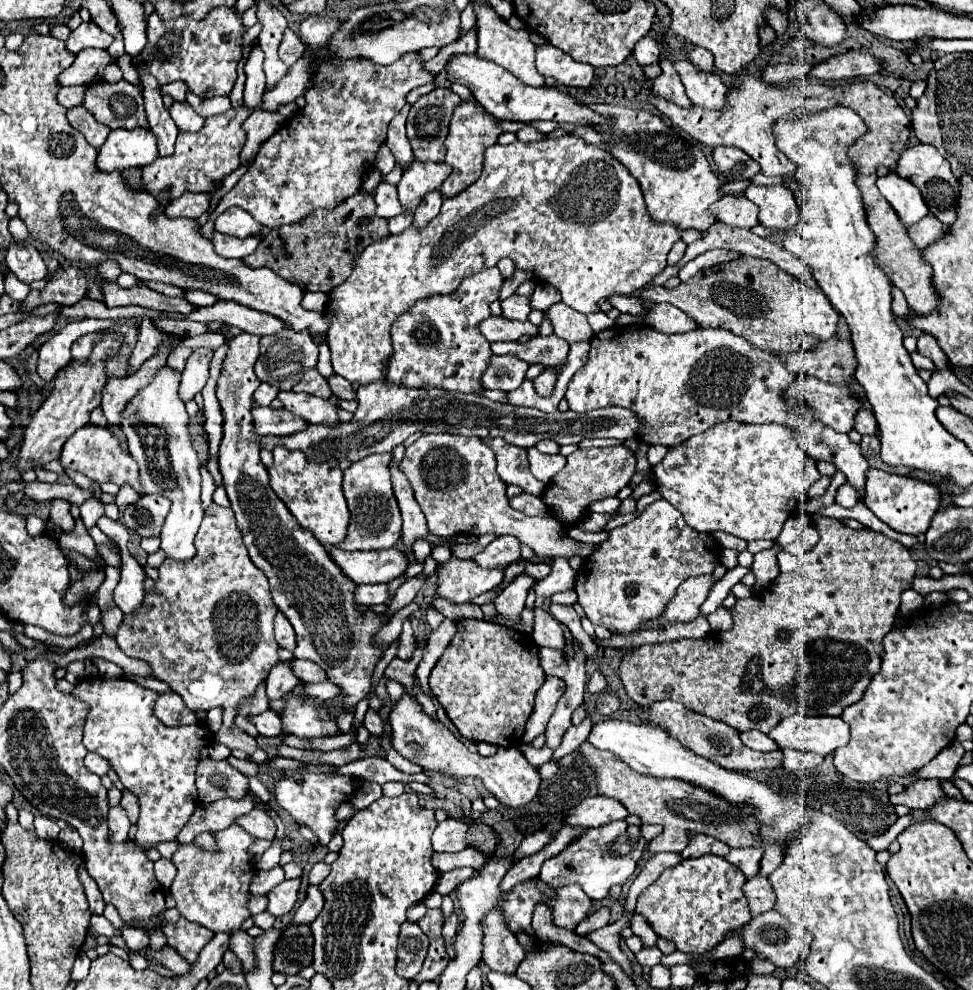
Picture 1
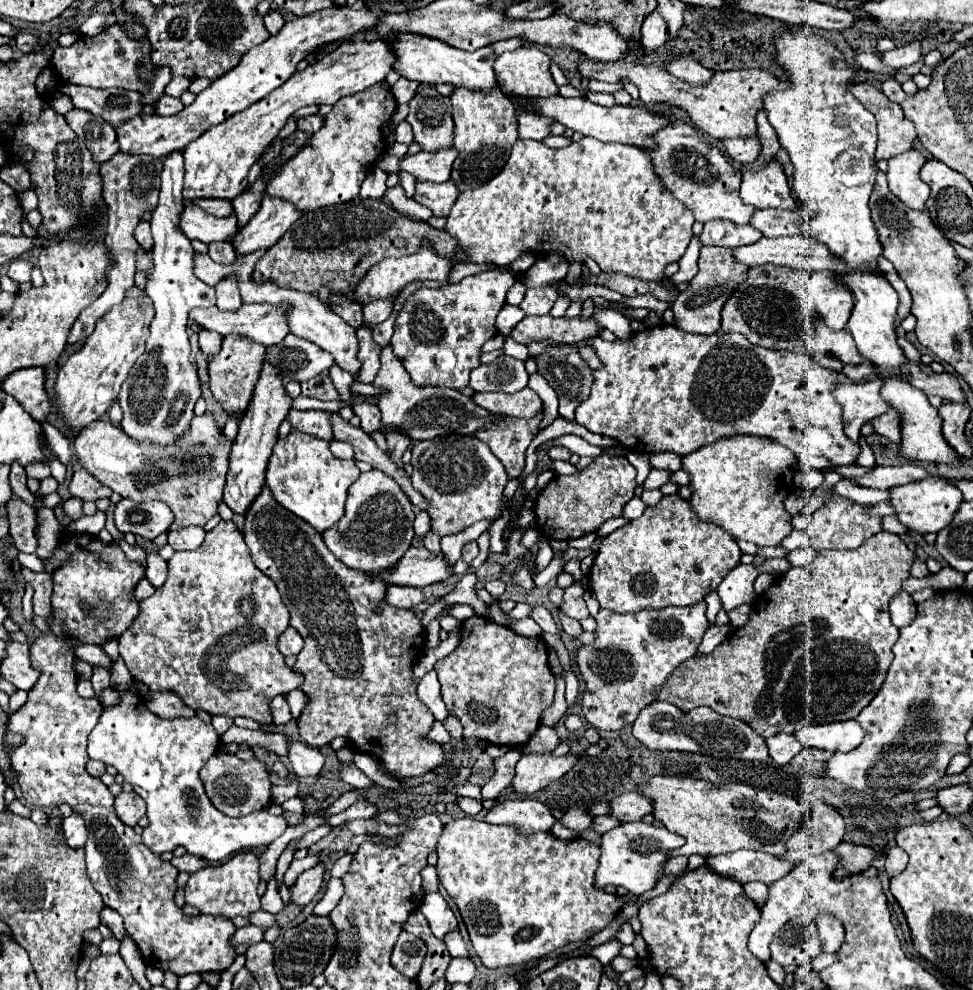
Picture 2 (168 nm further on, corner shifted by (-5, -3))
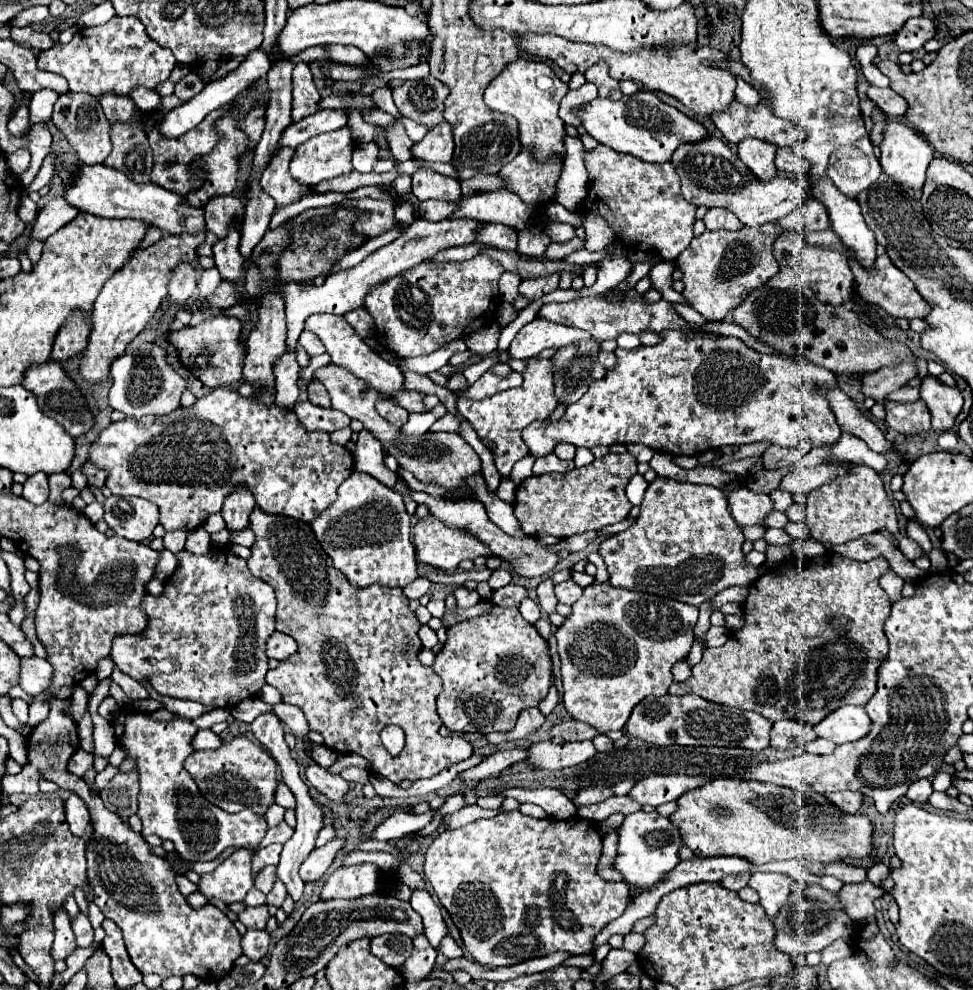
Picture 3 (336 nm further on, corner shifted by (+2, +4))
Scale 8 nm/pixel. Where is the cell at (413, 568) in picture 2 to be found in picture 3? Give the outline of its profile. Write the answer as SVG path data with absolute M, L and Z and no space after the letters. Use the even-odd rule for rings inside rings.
M427 516L413 530L417 564L427 564L445 572L455 572L461 560L489 556L489 548L463 530L445 528L437 518Z

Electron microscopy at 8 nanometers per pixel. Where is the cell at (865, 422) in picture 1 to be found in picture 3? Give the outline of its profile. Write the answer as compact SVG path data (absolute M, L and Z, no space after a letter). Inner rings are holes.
M923 400L917 402L887 402L885 404L885 426L899 434L919 434L931 428L931 416Z

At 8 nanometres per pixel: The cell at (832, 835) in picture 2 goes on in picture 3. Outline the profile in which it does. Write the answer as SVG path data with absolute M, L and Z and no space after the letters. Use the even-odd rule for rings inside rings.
M833 792L829 796L825 796L833 806L837 806L841 812L851 812L851 814L857 814L859 806L861 806L861 798L863 794L861 792Z

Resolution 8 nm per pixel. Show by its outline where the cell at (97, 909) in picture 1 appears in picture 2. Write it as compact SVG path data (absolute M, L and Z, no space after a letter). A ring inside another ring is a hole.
M106 907L106 909L100 913L100 919L102 919L102 923L112 931L112 935L114 935L118 941L124 941L124 937L126 937L124 921L122 921L122 917L120 917L116 911L112 911L112 909Z

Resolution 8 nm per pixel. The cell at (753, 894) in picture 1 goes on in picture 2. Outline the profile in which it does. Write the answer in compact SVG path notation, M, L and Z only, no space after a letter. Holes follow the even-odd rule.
M754 881L754 883L746 883L746 885L744 885L744 893L746 893L754 903L764 905L766 899L768 899L768 885L758 883L758 881Z

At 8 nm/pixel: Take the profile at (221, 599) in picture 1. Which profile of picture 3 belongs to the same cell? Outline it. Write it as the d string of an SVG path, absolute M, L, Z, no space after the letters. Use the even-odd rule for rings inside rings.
M213 546L217 554L193 554L187 548L175 554L179 566L165 580L159 596L145 594L141 610L147 616L145 632L137 636L121 634L113 640L111 656L115 664L133 680L149 678L153 688L163 696L195 700L203 706L227 708L259 694L265 684L267 654L265 642L275 630L275 608L277 598L273 588L261 578L253 578L245 560L227 546Z

